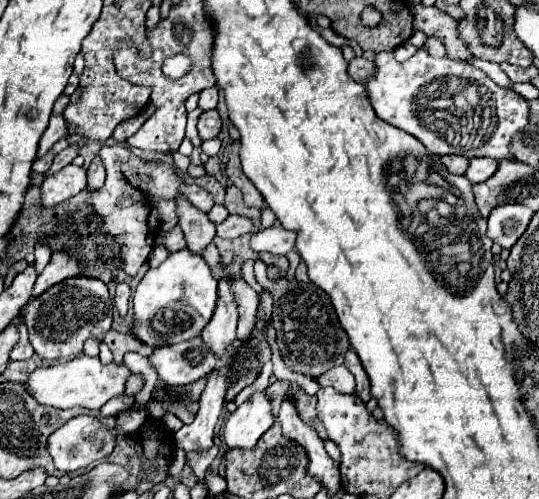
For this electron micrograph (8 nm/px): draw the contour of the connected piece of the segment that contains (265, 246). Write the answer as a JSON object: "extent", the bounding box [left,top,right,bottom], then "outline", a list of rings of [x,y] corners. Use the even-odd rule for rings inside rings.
{"extent":[250,226,296,254],"outline":[[[270,226],[266,230],[258,230],[256,234],[252,234],[250,238],[250,248],[254,252],[270,252],[270,254],[288,254],[290,250],[294,250],[294,242],[296,242],[296,234],[292,234],[290,230],[284,230],[282,226]]]}

